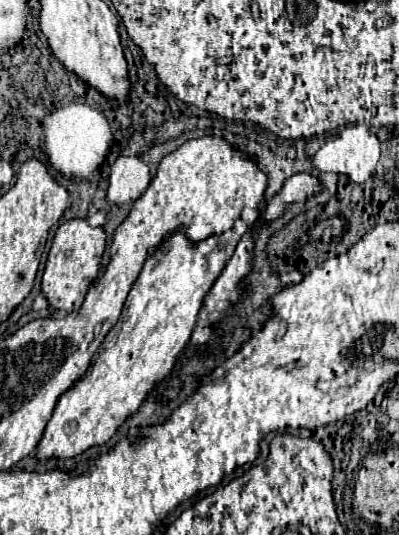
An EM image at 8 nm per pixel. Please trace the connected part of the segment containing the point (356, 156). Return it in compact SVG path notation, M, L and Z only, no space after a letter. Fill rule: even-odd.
M366 125L344 129L338 139L326 143L312 159L318 171L344 173L356 183L372 177L380 159L380 139Z

